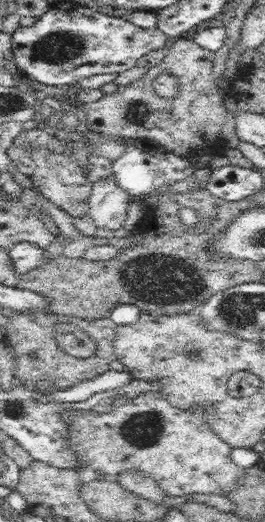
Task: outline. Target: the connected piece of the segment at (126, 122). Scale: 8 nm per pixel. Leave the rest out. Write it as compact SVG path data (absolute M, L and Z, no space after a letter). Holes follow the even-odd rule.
M182 37L169 41L166 56L160 64L148 69L142 78L129 85L118 85L116 92L106 93L98 101L80 104L86 117L84 127L102 135L142 138L193 163L203 155L214 157L223 154L225 145L222 143L221 129L230 113L223 105L221 90L214 74L214 57L212 51L198 47L192 40ZM166 72L177 76L181 84L179 95L174 100L158 97L153 89L154 79L159 73Z

